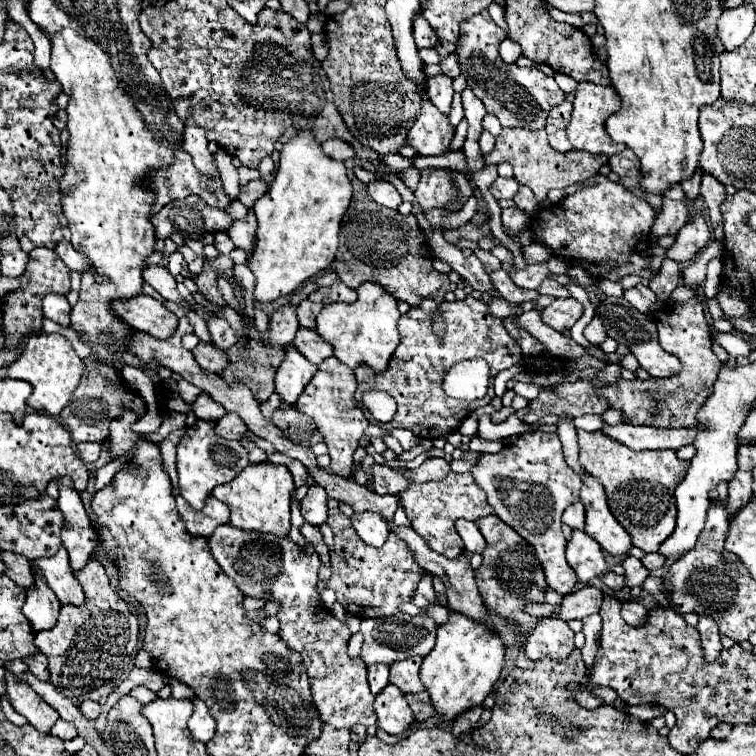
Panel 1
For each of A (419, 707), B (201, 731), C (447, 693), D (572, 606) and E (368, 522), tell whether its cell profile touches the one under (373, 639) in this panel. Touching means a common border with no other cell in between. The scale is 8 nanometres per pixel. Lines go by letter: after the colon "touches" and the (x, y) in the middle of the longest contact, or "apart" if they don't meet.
A: apart
B: apart
C: touches (434, 643)
D: apart
E: apart

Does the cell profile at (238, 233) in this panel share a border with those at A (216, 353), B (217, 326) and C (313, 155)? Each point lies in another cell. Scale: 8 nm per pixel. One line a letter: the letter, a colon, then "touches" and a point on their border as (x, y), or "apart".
A: apart
B: apart
C: touches (255, 232)

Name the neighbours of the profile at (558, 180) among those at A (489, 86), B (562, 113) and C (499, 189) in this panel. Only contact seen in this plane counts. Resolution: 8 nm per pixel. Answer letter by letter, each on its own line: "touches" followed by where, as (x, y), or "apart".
A: touches (524, 128)
B: touches (552, 146)
C: touches (517, 180)

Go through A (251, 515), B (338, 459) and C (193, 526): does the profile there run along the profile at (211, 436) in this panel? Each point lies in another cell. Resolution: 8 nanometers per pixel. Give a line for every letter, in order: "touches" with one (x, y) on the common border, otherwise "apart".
A: touches (231, 479)
B: apart
C: touches (189, 503)

